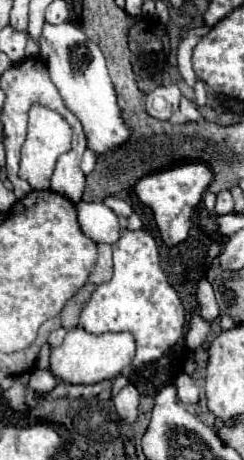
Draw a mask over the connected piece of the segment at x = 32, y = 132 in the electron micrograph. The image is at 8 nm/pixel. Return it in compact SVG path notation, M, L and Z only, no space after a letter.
M32 105L28 111L28 137L22 145L22 159L20 159L20 179L28 181L32 189L42 191L50 189L50 177L56 165L56 159L62 153L68 153L70 149L70 139L72 139L72 129L64 121L64 117L48 107L42 105Z

